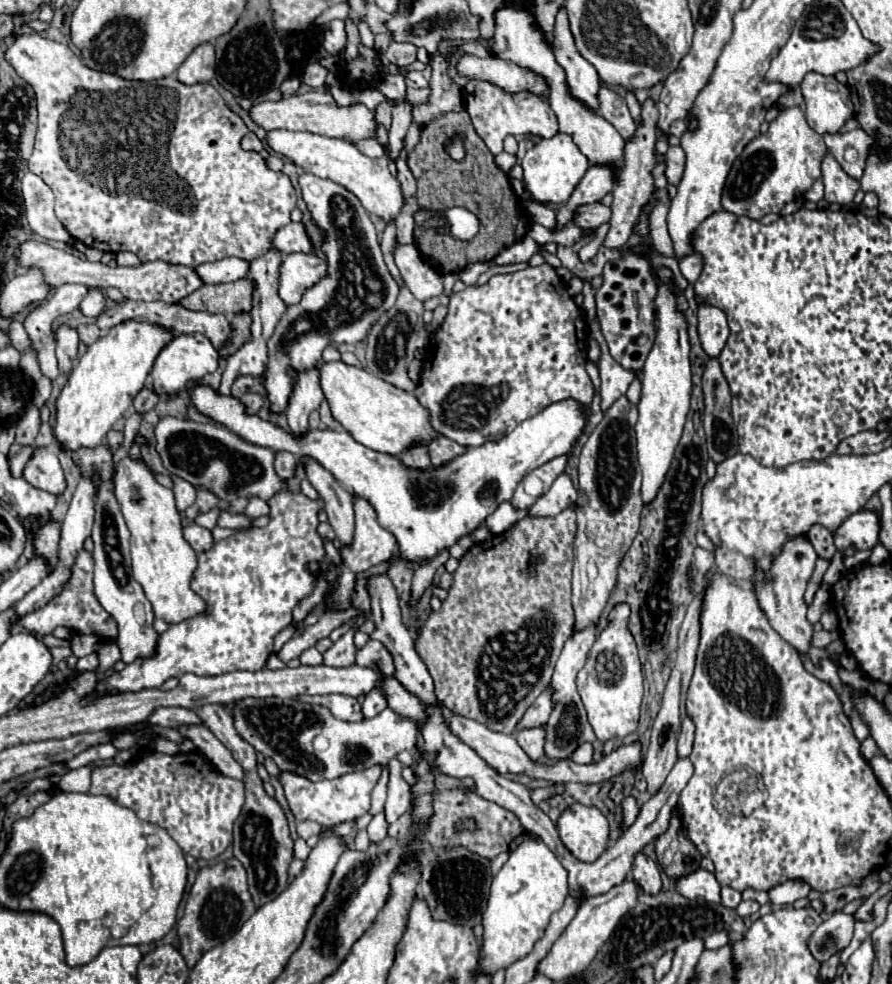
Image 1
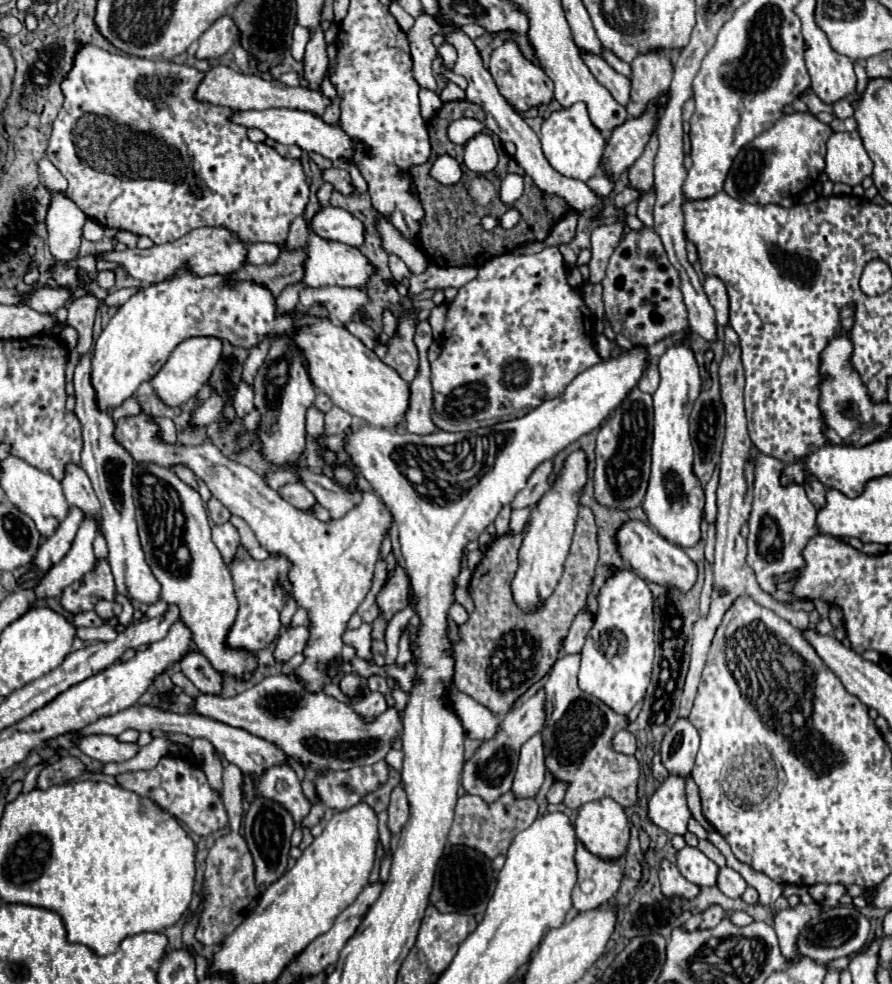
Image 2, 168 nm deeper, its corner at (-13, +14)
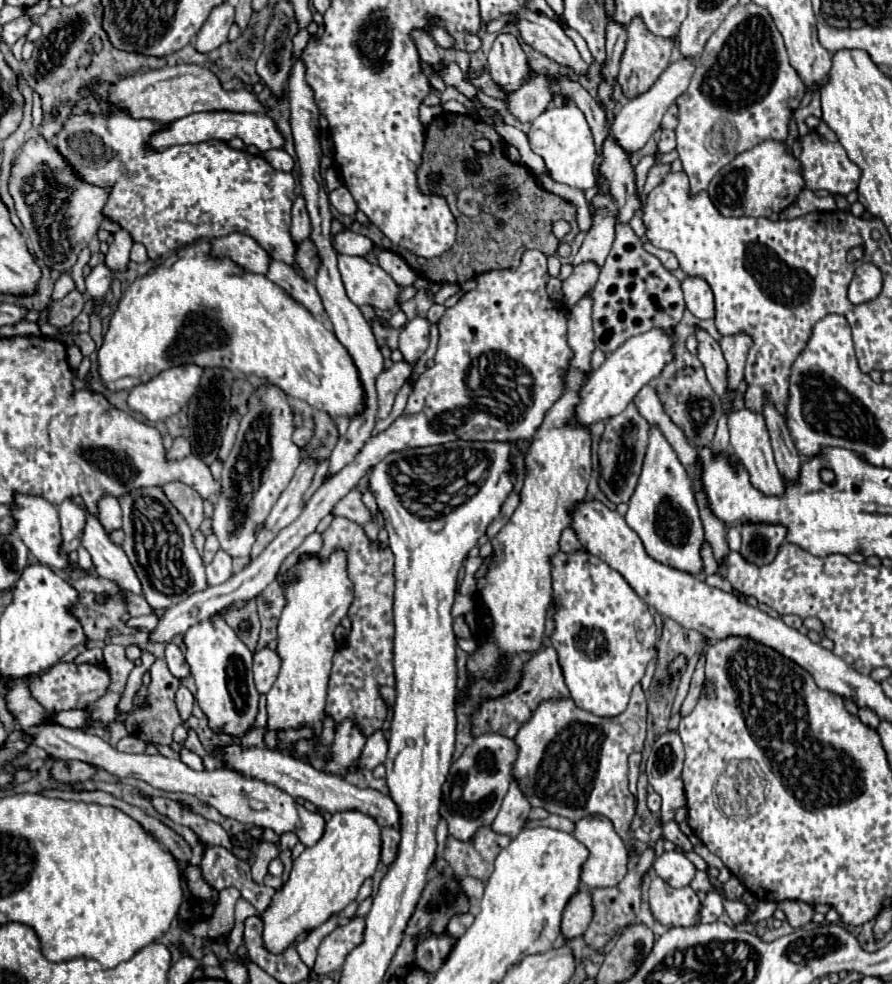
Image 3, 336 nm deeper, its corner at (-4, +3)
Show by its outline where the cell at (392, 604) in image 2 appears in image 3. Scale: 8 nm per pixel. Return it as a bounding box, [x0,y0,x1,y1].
[317,517,395,735]

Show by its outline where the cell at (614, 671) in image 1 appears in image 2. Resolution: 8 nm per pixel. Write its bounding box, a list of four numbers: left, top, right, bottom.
[578,568,654,714]

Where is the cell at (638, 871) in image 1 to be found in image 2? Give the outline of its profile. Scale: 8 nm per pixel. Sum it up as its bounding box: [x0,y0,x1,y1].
[660,860,700,900]

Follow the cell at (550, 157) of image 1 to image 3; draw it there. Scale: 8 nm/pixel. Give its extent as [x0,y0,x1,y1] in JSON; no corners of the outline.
[527,105,595,191]

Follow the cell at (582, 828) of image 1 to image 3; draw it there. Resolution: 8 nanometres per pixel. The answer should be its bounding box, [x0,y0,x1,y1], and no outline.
[573,817,629,889]

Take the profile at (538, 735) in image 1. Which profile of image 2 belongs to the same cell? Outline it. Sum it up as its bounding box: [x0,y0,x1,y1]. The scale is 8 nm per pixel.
[512,734,544,798]

